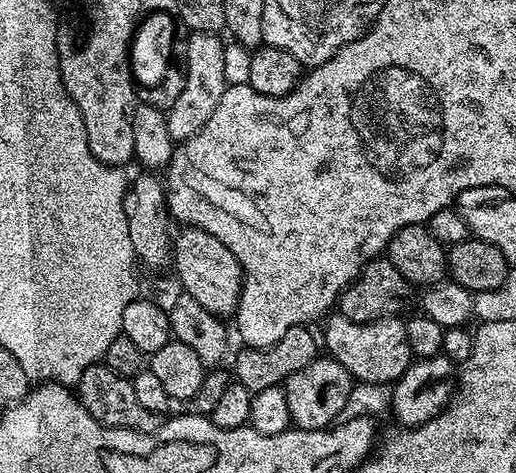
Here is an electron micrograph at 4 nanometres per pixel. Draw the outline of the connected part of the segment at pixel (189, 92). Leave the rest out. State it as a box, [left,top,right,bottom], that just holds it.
[165,33,227,143]

